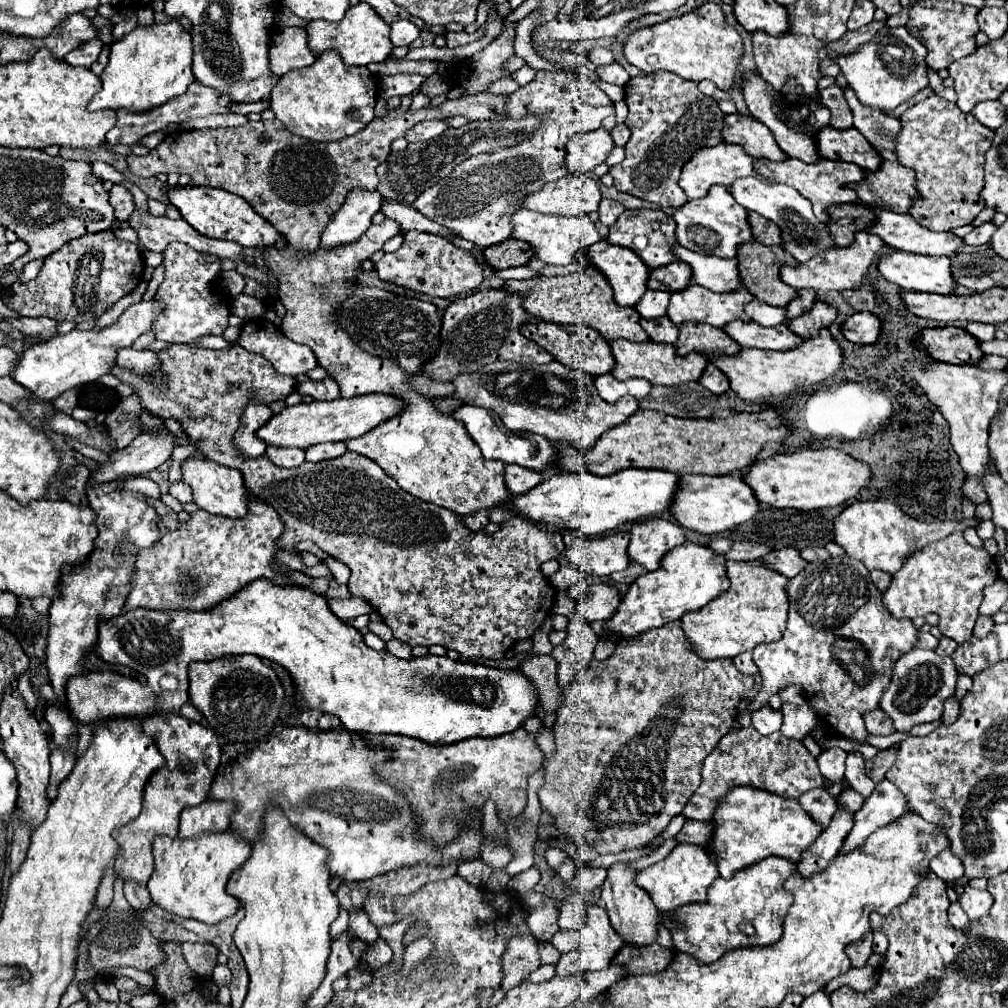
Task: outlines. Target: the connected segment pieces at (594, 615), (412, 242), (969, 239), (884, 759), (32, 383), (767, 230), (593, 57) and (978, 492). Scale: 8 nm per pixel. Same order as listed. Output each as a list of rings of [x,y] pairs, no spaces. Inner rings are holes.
[[[598,582],[588,586],[584,596],[576,602],[576,612],[588,622],[610,620],[616,614],[620,602],[622,602],[622,596],[616,586]]]
[[[408,230],[404,234],[404,242],[396,252],[384,254],[380,262],[374,264],[378,270],[378,276],[382,280],[400,284],[404,288],[410,288],[414,292],[450,298],[458,294],[466,294],[482,284],[482,264],[476,260],[472,252],[460,250],[454,246],[448,238],[426,234],[418,230]]]
[[[986,222],[986,224],[982,224],[982,226],[976,226],[970,234],[964,236],[964,242],[970,244],[970,246],[982,246],[982,244],[988,244],[996,228],[998,228],[998,226],[992,224],[992,222]]]
[[[894,744],[882,752],[878,752],[874,758],[866,760],[866,774],[874,780],[874,782],[882,782],[884,780],[884,774],[892,768],[896,756],[898,756],[898,750],[900,750],[900,744]]]
[[[140,300],[128,306],[118,318],[118,322],[114,322],[112,326],[106,326],[102,330],[72,330],[68,334],[56,334],[56,338],[34,344],[22,352],[20,362],[14,370],[14,380],[28,388],[34,398],[48,402],[70,388],[96,382],[112,370],[112,366],[116,364],[118,350],[130,348],[138,336],[150,332],[154,320],[162,312],[164,308],[158,302]]]
[[[748,214],[750,216],[750,226],[754,228],[754,238],[760,244],[772,246],[772,244],[780,244],[780,228],[772,226],[772,222],[760,218],[760,214]]]
[[[594,48],[590,52],[590,62],[596,64],[596,66],[606,66],[606,64],[612,64],[614,62],[614,56],[606,48]]]
[[[968,478],[968,480],[966,480],[966,484],[964,484],[964,496],[966,496],[974,506],[978,506],[978,504],[982,504],[982,502],[988,500],[984,488],[980,486],[980,482],[976,482],[976,478]]]

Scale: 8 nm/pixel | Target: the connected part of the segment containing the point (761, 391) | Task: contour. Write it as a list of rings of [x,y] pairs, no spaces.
[[[828,328],[820,330],[818,338],[808,338],[804,342],[804,346],[798,346],[796,350],[786,350],[786,352],[772,352],[772,350],[758,350],[758,348],[742,348],[740,354],[736,356],[720,356],[720,358],[712,358],[708,356],[710,362],[714,362],[730,380],[730,388],[742,398],[742,400],[756,400],[756,398],[766,398],[766,396],[786,396],[792,394],[794,390],[802,388],[802,386],[812,386],[818,382],[824,382],[826,378],[832,378],[844,362],[844,352],[840,348],[840,344],[834,340],[832,332]]]

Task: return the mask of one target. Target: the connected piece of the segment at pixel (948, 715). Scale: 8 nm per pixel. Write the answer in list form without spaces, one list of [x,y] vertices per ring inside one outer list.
[[[948,698],[948,702],[944,702],[944,714],[942,714],[942,722],[944,724],[952,724],[958,718],[958,710],[960,710],[960,702],[956,698]]]

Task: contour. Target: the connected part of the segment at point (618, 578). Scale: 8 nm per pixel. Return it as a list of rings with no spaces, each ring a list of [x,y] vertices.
[[[630,562],[630,564],[628,564],[628,568],[626,568],[624,572],[616,572],[616,574],[612,574],[612,580],[614,580],[614,582],[632,584],[638,576],[642,576],[642,574],[646,574],[646,572],[648,572],[648,570],[646,570],[644,566],[636,564],[636,562]]]

